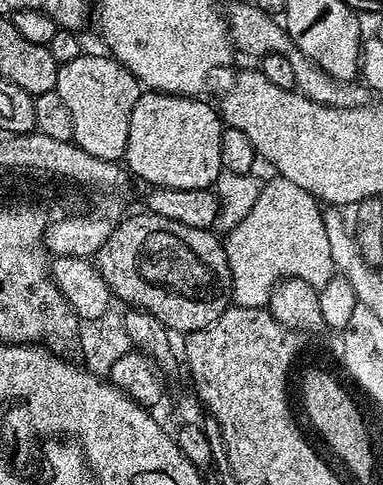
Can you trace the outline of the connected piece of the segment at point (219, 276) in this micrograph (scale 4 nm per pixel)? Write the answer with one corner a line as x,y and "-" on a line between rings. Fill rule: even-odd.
142,213
131,215
128,219
116,222
111,229
109,241
101,245
99,252
93,256
93,262
98,267
101,277
109,285
112,296
119,299
123,305
130,305
135,309
148,311
157,321
166,325
172,333
190,333
205,329
232,302
231,274
229,261
223,248
223,239
215,236
214,230
193,225
181,225
181,221
173,221
169,217
-
167,299
179,299
183,307
167,307

